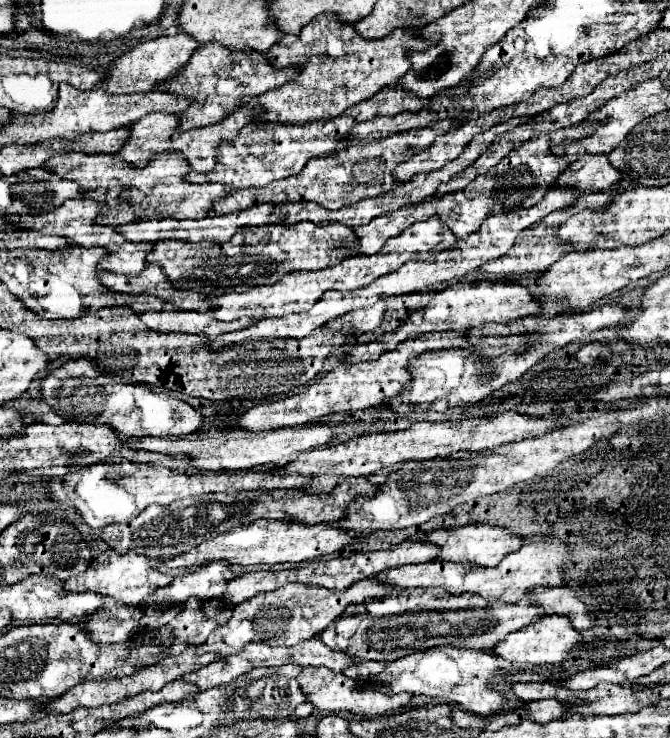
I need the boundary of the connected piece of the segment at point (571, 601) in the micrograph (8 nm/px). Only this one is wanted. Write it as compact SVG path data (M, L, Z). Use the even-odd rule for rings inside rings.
M560 585L560 587L538 587L534 593L528 597L530 601L534 599L538 605L544 607L546 613L556 613L556 615L566 615L570 617L572 625L580 631L594 627L592 615L586 609L586 605L580 601L576 595L574 587Z

